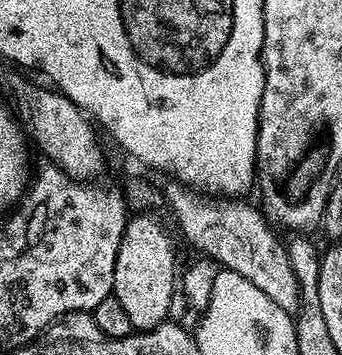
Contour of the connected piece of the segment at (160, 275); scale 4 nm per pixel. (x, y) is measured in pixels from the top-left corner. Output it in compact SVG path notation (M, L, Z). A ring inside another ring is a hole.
M135 214L128 219L121 246L117 250L117 266L113 270L111 287L117 302L121 302L121 307L127 311L132 329L139 332L150 332L164 323L177 300L175 244L166 226L151 215L155 214Z

